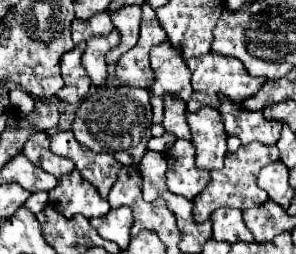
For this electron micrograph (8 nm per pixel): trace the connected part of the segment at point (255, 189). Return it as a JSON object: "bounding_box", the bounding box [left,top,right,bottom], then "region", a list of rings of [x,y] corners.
{"bounding_box":[192,144,278,222],"region":[[[242,144],[236,152],[228,152],[224,158],[224,168],[218,172],[212,172],[212,180],[210,184],[192,200],[194,208],[192,208],[192,216],[194,222],[204,222],[210,218],[210,214],[220,208],[220,206],[230,206],[230,208],[238,208],[238,210],[246,210],[246,208],[256,208],[258,204],[264,204],[268,200],[268,194],[256,184],[258,172],[270,164],[278,160],[278,148],[276,146],[266,146],[266,144]]]}

